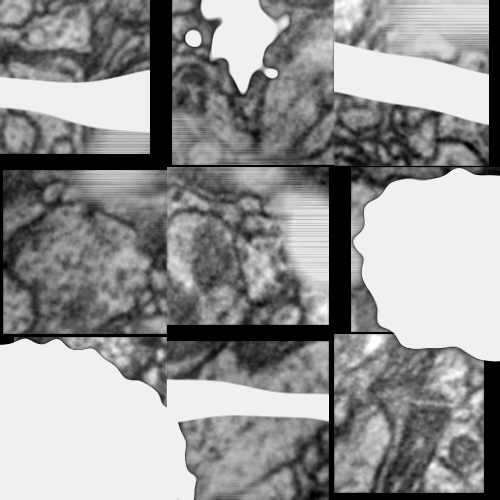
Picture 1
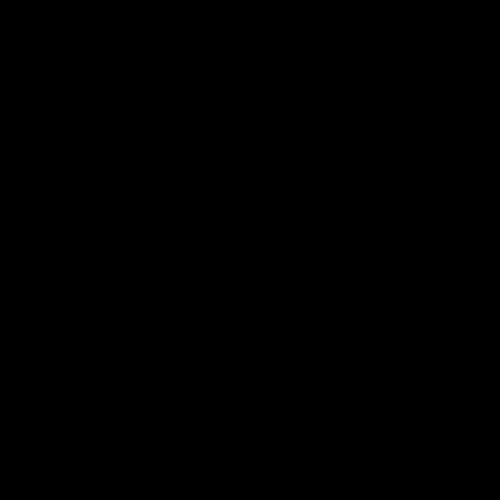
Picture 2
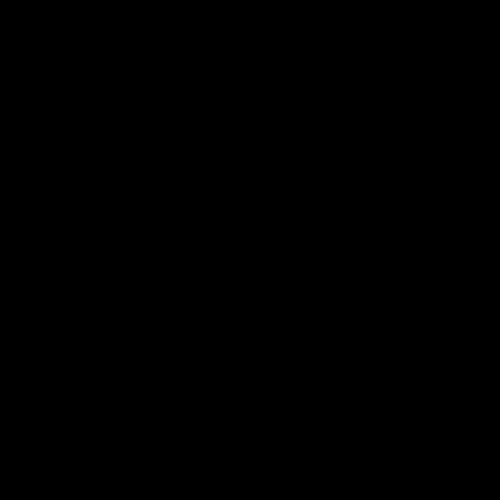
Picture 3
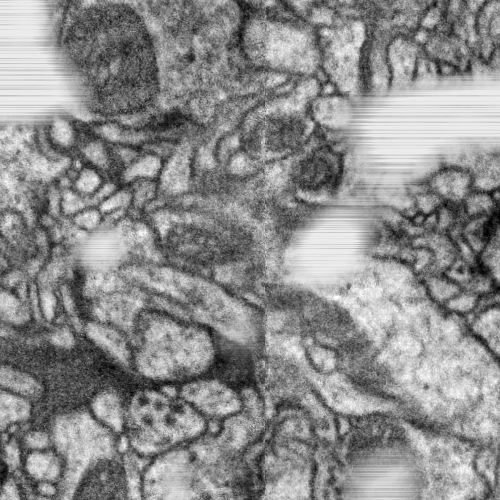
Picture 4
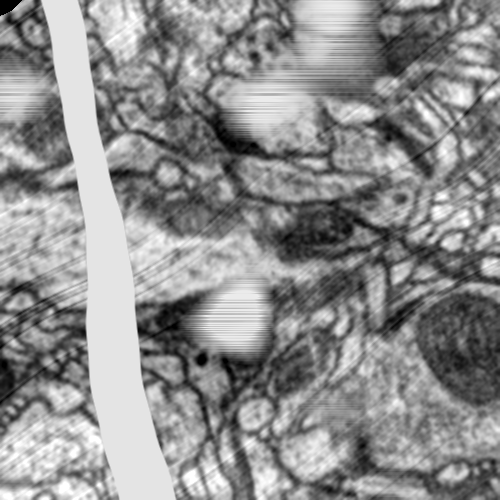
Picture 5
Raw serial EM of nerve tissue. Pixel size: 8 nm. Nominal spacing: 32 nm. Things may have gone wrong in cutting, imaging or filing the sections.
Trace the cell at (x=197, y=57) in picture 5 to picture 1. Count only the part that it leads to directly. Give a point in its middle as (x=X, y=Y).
(x=180, y=268)

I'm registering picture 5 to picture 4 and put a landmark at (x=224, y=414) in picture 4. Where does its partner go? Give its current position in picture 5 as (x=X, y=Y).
(x=214, y=82)

